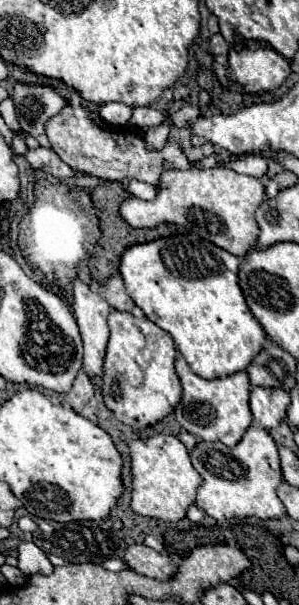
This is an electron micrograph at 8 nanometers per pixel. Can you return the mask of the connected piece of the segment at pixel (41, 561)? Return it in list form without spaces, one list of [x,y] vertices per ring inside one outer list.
[[[21,542],[19,544],[19,558],[17,558],[17,568],[25,574],[51,574],[53,564],[47,560],[45,552],[39,550],[33,542]]]

